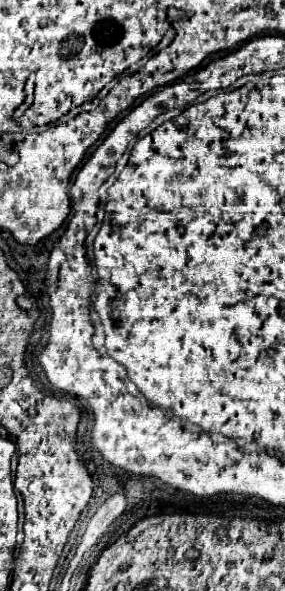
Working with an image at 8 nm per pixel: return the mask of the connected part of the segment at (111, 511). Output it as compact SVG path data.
M116 493L116 495L108 497L108 499L96 509L96 513L92 515L92 519L90 519L88 525L86 525L86 531L84 531L82 541L80 541L80 545L78 545L76 557L70 561L69 567L66 570L68 573L73 574L82 560L84 551L90 549L90 547L98 541L98 537L110 527L110 523L112 523L116 517L122 515L124 509L126 509L126 497L124 497L122 493Z

